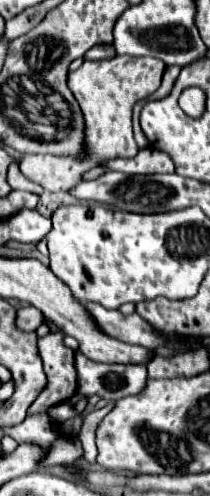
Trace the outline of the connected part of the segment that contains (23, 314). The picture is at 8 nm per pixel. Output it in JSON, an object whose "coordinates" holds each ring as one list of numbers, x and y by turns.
{"coordinates":[[24,305,18,309,18,327,22,331,36,331,44,321,46,317,42,315,42,311,32,305]]}

